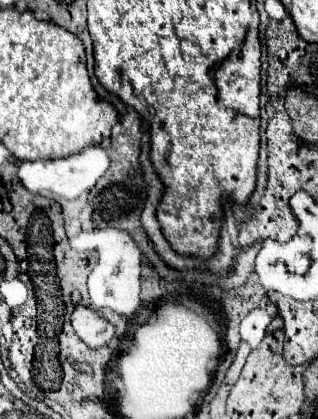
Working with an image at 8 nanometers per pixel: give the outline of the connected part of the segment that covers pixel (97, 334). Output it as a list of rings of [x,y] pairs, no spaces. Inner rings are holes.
[[[77,306],[71,314],[71,326],[75,334],[89,346],[89,348],[101,348],[109,344],[109,340],[115,334],[113,324],[103,320],[99,314],[95,314],[91,308]]]

